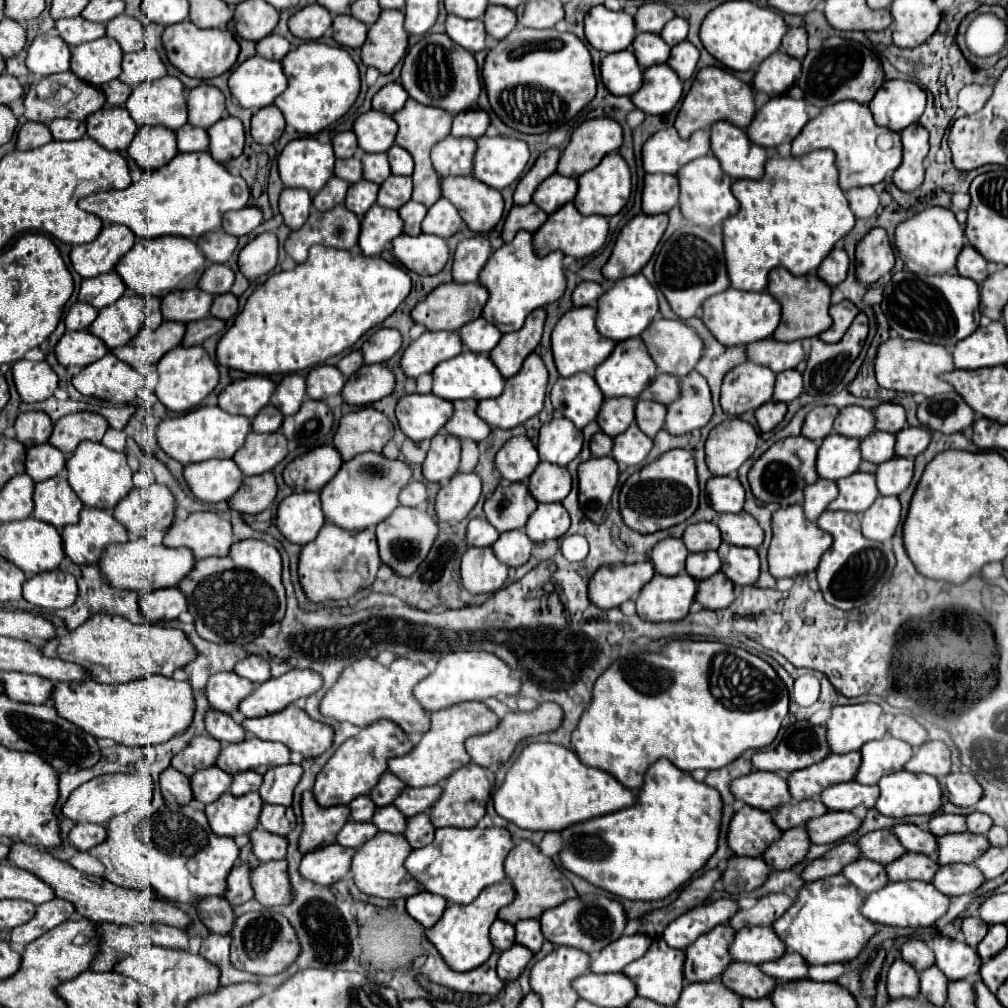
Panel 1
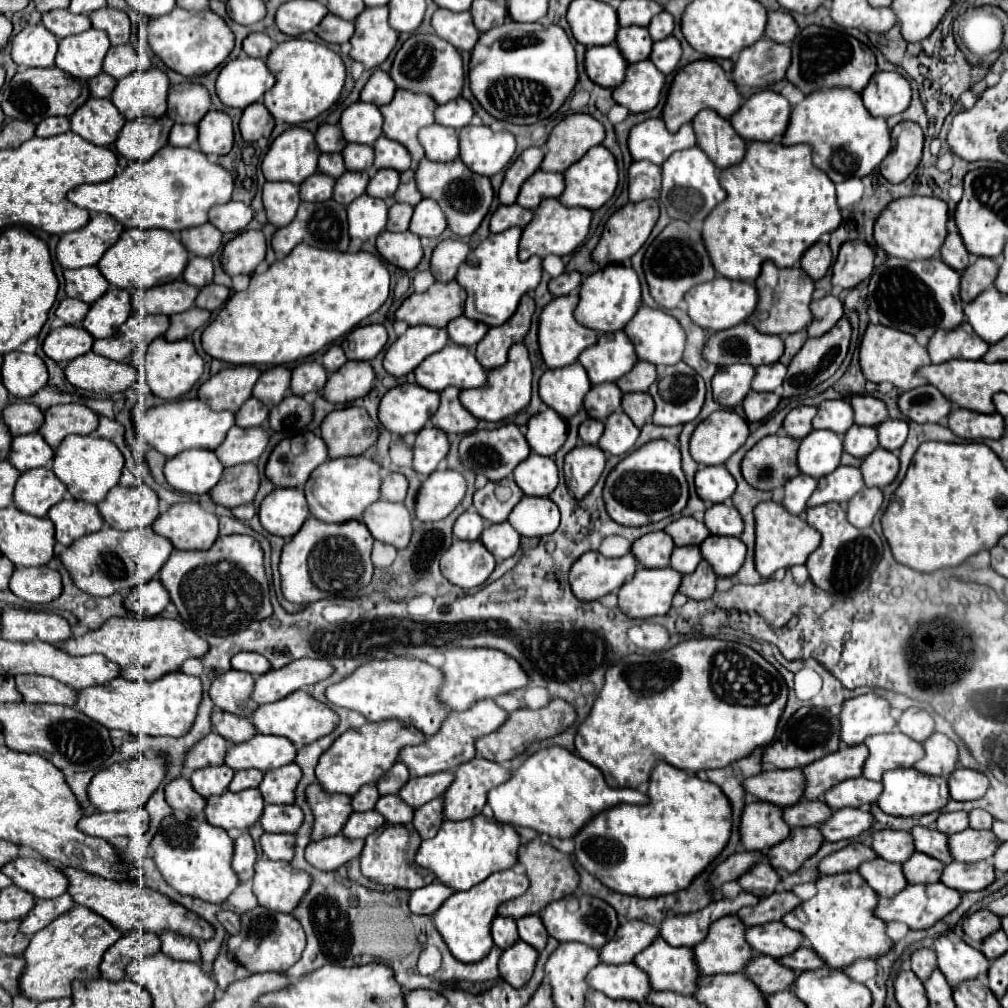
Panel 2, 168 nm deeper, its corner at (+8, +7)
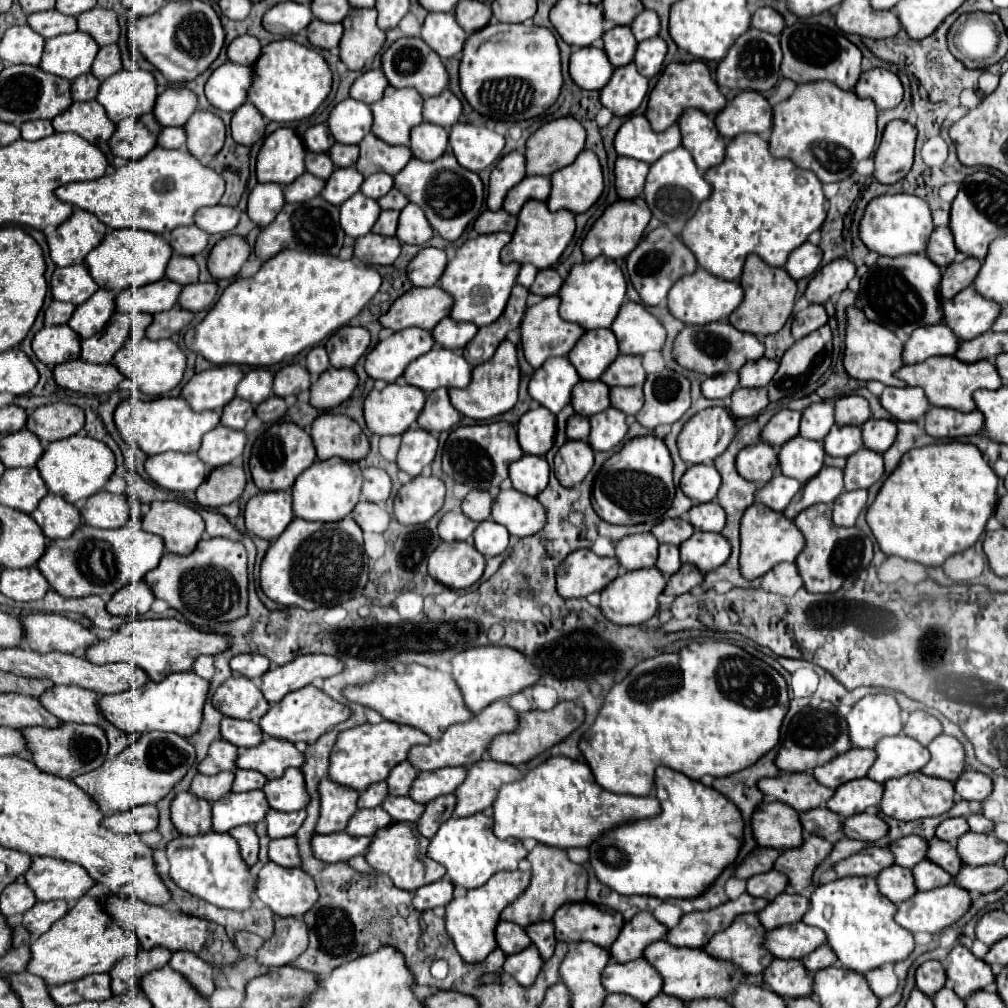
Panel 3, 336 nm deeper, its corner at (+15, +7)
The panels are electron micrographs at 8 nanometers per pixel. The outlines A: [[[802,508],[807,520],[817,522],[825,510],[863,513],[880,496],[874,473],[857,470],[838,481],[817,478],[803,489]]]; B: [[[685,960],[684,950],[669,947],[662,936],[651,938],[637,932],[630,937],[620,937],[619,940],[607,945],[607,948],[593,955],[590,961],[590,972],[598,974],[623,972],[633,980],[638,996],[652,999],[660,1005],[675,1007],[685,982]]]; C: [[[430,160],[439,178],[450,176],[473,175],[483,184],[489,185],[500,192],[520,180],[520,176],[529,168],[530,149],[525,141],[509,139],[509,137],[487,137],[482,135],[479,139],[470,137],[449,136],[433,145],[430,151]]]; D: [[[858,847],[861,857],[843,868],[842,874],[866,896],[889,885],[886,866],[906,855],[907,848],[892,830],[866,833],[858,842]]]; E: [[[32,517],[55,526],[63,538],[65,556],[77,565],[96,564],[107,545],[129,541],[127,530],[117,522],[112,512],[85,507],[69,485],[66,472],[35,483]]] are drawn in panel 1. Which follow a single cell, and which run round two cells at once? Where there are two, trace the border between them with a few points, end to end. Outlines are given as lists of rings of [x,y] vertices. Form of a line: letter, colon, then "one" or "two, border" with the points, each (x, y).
A: two, border (835, 481), (837, 493), (826, 505), (827, 509)
B: two, border (653, 938), (643, 954), (630, 962), (622, 971)
C: two, border (476, 140), (476, 148), (471, 165), (472, 174)
D: two, border (861, 856), (876, 860), (885, 866)
E: two, border (83, 505), (78, 512), (78, 520), (67, 524), (60, 532)

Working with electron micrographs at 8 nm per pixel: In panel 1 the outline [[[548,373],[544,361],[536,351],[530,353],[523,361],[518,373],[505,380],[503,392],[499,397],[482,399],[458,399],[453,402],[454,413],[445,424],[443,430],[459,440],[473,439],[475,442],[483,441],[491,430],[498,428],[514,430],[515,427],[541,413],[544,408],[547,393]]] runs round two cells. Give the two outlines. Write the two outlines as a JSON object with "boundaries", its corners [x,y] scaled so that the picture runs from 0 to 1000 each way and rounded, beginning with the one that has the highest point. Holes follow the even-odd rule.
{"boundaries":[[[[532,348],[526,350],[514,370],[501,377],[499,389],[495,394],[475,397],[472,405],[473,413],[479,416],[487,427],[491,425],[510,427],[514,422],[537,410],[544,386],[543,375],[543,366],[536,352]]],[[[454,396],[449,399],[450,410],[439,427],[455,437],[469,436],[476,438],[482,436],[487,431],[487,426],[473,413],[473,401],[471,396]]]]}

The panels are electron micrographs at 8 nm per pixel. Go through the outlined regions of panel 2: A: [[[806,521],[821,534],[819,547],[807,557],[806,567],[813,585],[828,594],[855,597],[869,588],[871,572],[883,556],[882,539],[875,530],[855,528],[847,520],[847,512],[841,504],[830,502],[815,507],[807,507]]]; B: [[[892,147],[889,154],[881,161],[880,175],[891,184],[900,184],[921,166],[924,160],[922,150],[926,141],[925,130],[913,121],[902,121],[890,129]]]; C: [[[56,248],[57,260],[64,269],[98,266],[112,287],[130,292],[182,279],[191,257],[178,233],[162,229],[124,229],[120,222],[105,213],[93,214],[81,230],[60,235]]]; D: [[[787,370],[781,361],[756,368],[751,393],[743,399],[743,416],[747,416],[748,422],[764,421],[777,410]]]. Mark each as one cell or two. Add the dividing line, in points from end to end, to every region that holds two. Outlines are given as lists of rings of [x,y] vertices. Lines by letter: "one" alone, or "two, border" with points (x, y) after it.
A: one
B: one
C: two, border (124, 229), (98, 260), (98, 265)
D: two, border (751, 389), (756, 391), (773, 391), (780, 394)

